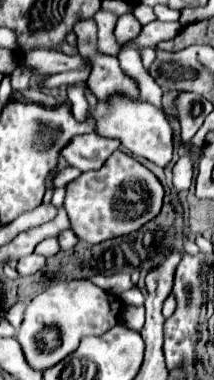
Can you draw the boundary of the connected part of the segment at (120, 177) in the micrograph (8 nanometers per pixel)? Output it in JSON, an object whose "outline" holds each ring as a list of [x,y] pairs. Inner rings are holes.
{"outline":[[[116,150],[100,170],[84,172],[80,178],[68,184],[64,208],[72,222],[74,234],[94,246],[108,238],[136,232],[140,226],[158,216],[162,198],[164,188],[158,178],[132,156]]]}

